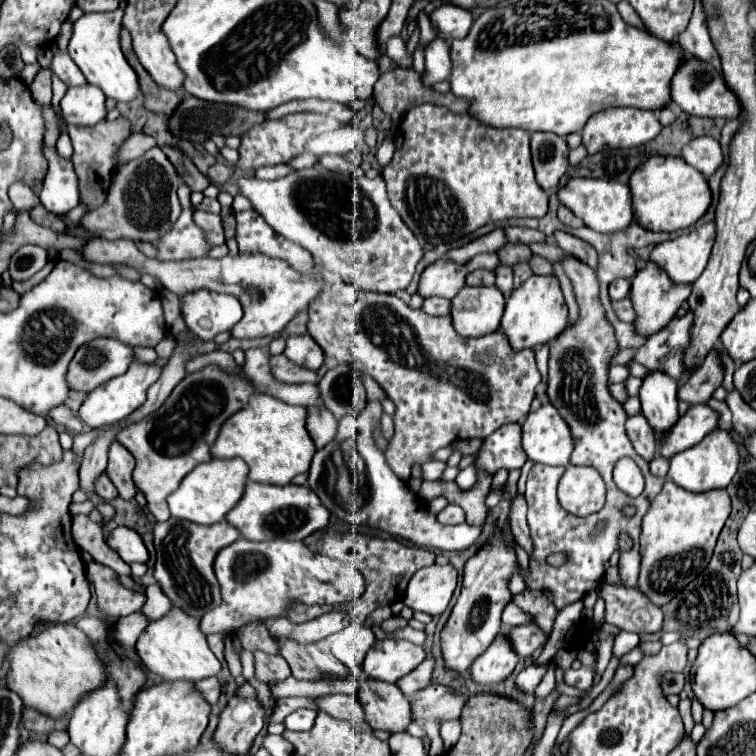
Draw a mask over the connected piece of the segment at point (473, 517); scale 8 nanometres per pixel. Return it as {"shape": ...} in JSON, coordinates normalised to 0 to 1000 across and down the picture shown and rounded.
{"shape":[[[630,620],[632,627],[632,640],[624,643],[619,651],[608,651],[608,653],[587,653],[593,659],[593,664],[598,667],[608,667],[616,677],[616,690],[619,693],[640,693],[640,661],[648,651],[651,643],[651,630],[646,624]]]}

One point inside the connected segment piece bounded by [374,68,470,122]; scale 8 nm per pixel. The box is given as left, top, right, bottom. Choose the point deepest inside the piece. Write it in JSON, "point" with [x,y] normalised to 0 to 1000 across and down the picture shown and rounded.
{"point":[529,118]}

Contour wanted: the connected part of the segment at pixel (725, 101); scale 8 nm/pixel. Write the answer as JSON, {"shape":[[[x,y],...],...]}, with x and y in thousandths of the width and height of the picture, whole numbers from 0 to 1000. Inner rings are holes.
{"shape":[[[915,74],[907,77],[907,85],[899,87],[894,103],[889,106],[889,132],[915,153],[937,153],[937,156],[958,156],[976,159],[981,151],[981,138],[968,116],[960,111],[955,95],[950,95],[942,85],[921,79]]]}

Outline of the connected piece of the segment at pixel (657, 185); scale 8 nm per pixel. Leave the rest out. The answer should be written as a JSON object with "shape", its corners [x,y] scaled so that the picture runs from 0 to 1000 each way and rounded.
{"shape":[[[862,206],[841,228],[836,228],[836,267],[841,275],[841,294],[862,307],[897,307],[915,302],[939,275],[942,251],[931,230],[907,217],[905,209]]]}

